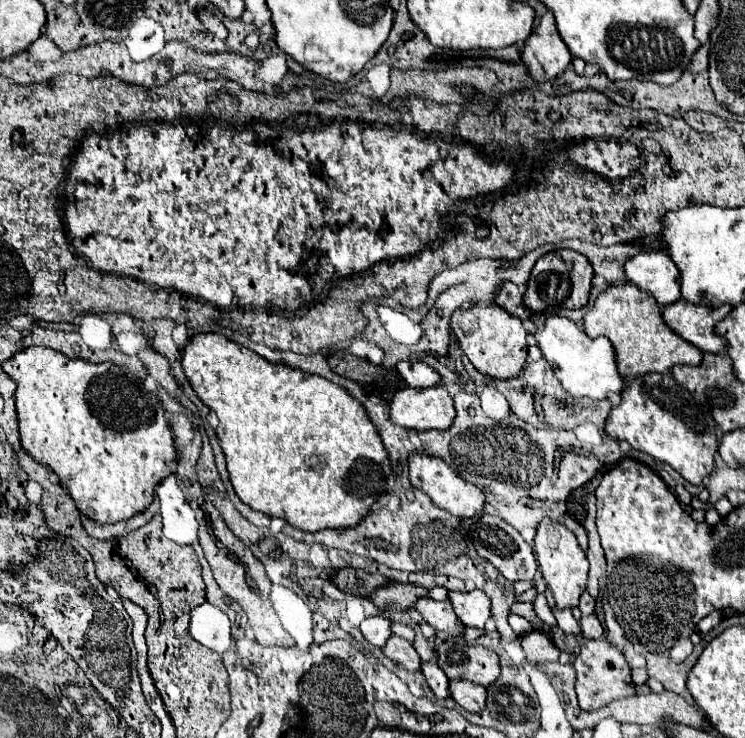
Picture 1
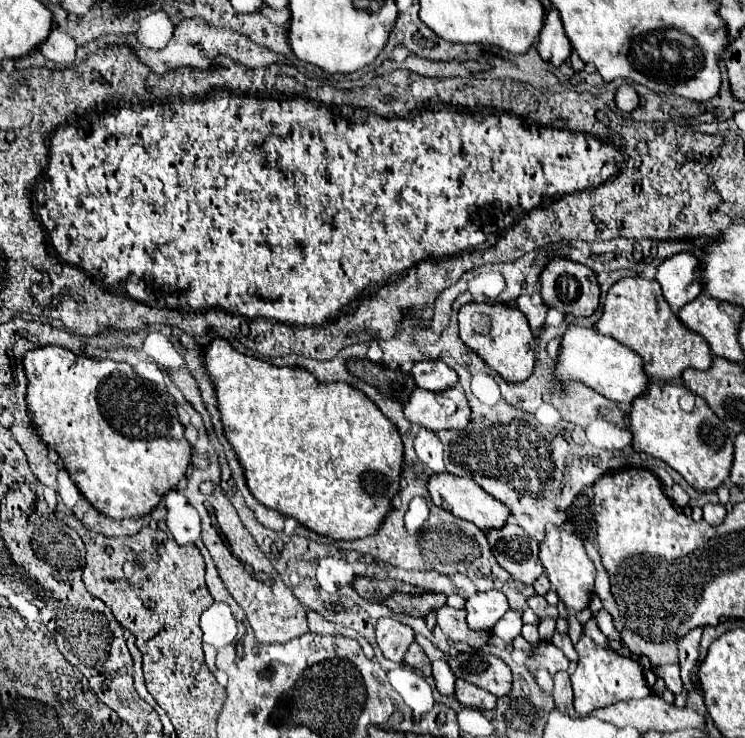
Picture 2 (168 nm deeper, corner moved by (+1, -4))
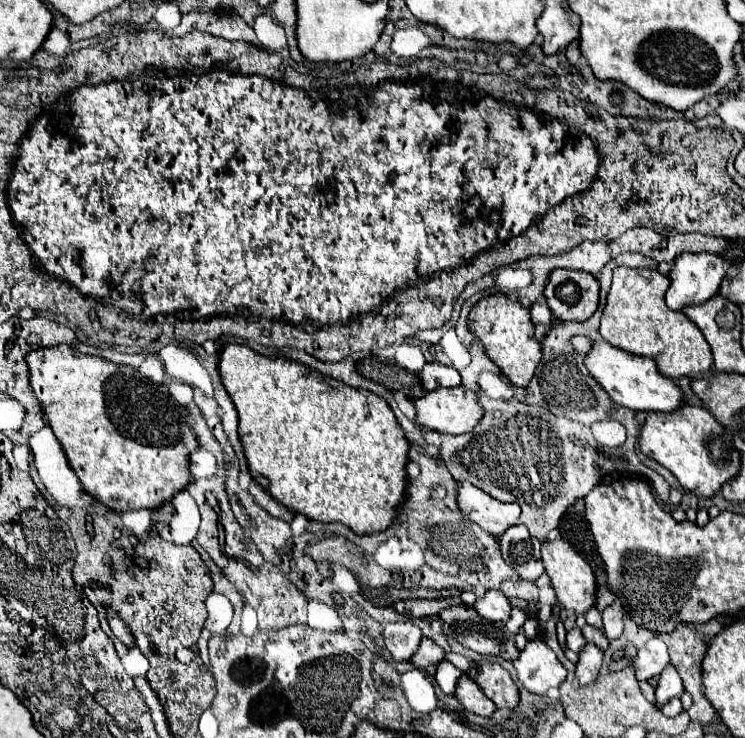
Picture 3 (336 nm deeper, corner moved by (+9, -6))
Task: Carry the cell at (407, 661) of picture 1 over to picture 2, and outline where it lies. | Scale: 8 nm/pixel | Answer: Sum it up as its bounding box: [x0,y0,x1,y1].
[405,642,431,678]

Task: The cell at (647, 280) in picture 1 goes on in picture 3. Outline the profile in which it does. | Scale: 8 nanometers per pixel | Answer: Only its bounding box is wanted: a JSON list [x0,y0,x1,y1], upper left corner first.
[665,252,727,310]

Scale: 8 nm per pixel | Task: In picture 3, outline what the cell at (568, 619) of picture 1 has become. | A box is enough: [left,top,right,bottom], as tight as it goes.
[567,626,585,652]

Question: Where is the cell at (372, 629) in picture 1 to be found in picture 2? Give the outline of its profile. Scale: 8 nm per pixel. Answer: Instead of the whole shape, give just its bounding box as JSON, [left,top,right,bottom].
[375,618,415,662]

